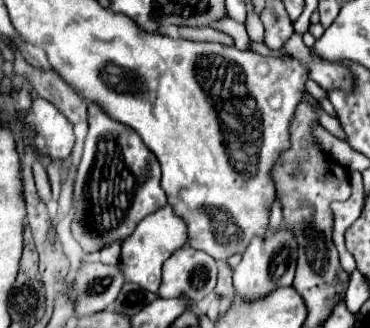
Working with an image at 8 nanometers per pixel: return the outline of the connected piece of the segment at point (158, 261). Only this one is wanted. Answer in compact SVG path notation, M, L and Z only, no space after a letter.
M170 205L164 209L158 209L150 217L144 217L128 237L128 241L122 243L122 257L120 257L120 269L124 271L124 277L128 283L136 283L152 293L158 291L160 281L162 281L162 263L180 247L186 245L188 225L184 225L184 219L174 213Z

